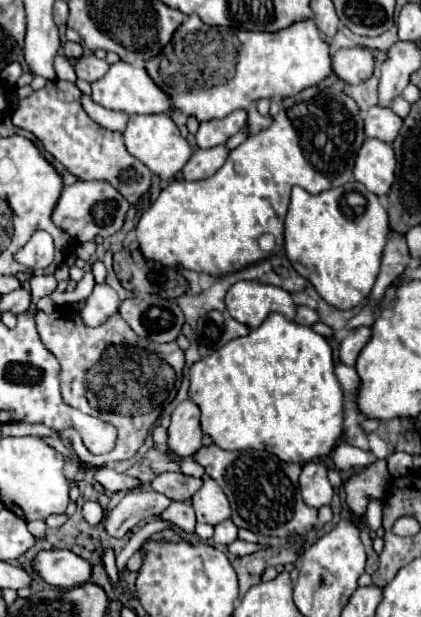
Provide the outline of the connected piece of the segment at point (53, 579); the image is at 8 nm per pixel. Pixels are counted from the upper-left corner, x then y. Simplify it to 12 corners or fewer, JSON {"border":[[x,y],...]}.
{"border":[[40,550],[34,572],[49,585],[90,580],[90,564],[70,550]]}

